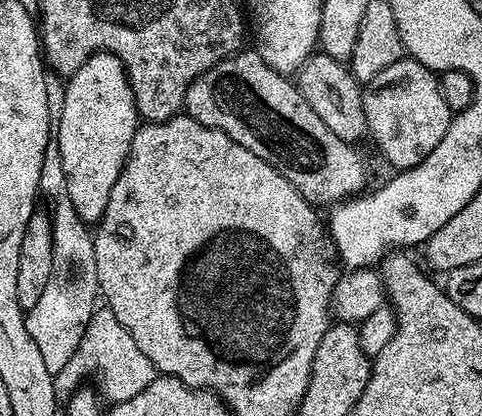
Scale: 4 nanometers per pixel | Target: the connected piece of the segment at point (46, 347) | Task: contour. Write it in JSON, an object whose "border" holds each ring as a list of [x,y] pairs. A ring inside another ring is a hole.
{"border":[[[51,141],[47,145],[45,150],[45,160],[43,161],[43,169],[41,170],[41,176],[39,177],[39,195],[42,200],[46,199],[49,202],[49,207],[47,206],[48,214],[51,216],[53,221],[53,258],[58,264],[61,263],[70,263],[73,266],[73,284],[68,287],[65,283],[57,283],[58,281],[51,281],[47,285],[47,289],[43,289],[43,297],[39,297],[39,301],[30,309],[29,312],[26,312],[25,316],[25,328],[32,337],[32,340],[35,341],[35,345],[39,348],[39,353],[41,353],[41,358],[46,368],[56,377],[58,373],[63,369],[63,365],[67,365],[67,361],[71,361],[71,357],[75,353],[75,349],[79,345],[79,341],[83,337],[85,332],[85,326],[88,325],[90,317],[93,316],[95,310],[95,304],[93,304],[93,298],[96,300],[99,295],[99,288],[97,286],[97,274],[95,273],[95,249],[93,248],[93,235],[91,234],[90,228],[87,226],[84,221],[79,217],[79,213],[75,213],[75,209],[71,205],[71,197],[67,197],[67,177],[63,173],[63,165],[61,164],[61,158],[59,157],[59,149],[57,148],[56,142]]]}

